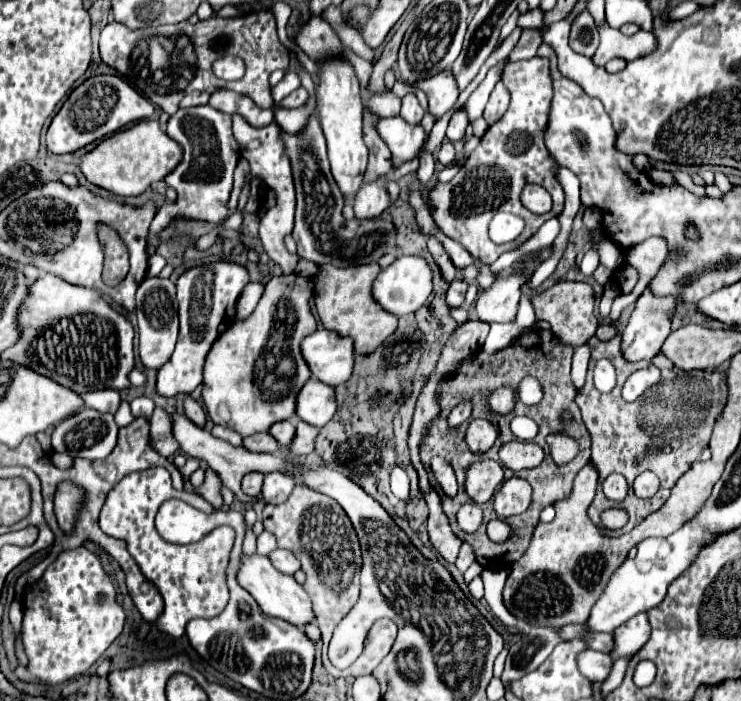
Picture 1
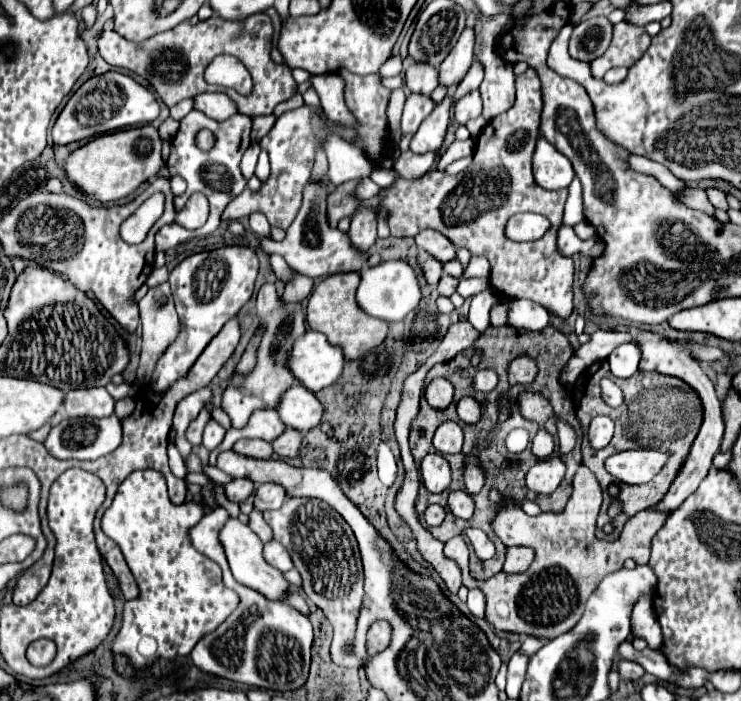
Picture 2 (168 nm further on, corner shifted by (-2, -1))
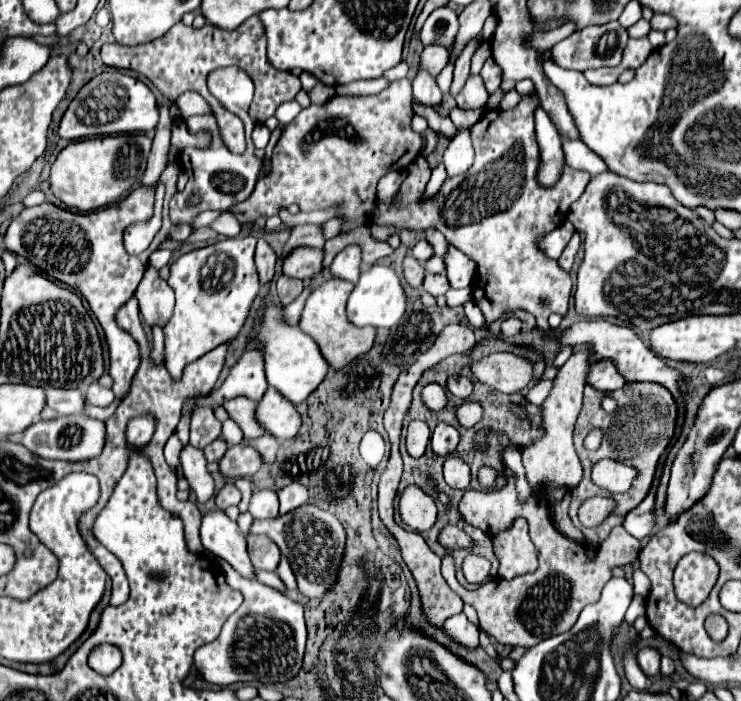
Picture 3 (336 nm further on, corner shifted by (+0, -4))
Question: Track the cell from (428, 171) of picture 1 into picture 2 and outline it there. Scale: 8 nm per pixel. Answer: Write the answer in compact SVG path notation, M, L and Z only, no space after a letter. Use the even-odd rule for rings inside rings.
M444 97L440 103L436 103L430 117L422 121L422 127L418 127L418 131L410 143L410 149L414 153L440 151L440 147L444 143L452 103L454 103L454 97Z

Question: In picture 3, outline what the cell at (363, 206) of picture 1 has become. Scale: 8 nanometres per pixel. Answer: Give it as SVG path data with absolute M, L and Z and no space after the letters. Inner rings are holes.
M350 244L334 258L330 270L336 278L356 284L360 276L360 260L362 260L362 248L358 244Z

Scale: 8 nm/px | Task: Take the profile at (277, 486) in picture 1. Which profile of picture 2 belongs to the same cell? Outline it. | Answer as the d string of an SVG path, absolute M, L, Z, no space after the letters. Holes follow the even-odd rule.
M266 483L260 485L254 491L254 507L258 511L266 511L266 509L278 509L282 507L282 503L286 501L286 491L276 485L276 483Z

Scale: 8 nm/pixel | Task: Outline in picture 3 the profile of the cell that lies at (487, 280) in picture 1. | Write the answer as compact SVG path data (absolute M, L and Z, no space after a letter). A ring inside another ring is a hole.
M434 229L426 230L425 235L428 242L432 244L436 255L444 257L447 252L447 247L449 245L445 236L440 231Z

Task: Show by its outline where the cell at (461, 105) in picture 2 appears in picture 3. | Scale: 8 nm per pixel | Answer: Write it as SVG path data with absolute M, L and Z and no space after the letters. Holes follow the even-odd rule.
M470 76L462 92L456 96L456 104L460 110L480 110L488 104L488 90L482 82L482 76Z

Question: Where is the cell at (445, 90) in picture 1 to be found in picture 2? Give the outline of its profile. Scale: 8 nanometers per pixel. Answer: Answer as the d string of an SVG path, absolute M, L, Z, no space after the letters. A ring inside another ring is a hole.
M466 27L458 39L458 43L452 47L450 55L440 65L440 83L446 87L452 87L462 81L462 77L468 73L472 65L474 55L474 43L476 33L474 27Z

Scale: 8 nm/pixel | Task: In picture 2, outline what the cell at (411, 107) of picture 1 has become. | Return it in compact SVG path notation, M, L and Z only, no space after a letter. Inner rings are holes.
M412 63L406 69L406 85L412 93L430 95L438 85L438 69L430 67L428 63Z

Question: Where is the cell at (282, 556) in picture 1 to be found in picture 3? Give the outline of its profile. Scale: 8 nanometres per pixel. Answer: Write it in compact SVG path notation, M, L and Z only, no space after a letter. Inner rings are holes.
M248 536L248 552L252 558L252 564L258 570L268 570L268 572L276 572L278 564L280 564L280 550L278 546L264 536Z

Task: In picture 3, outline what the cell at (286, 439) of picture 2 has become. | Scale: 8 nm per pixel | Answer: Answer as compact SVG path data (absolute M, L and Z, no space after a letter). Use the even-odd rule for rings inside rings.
M266 434L266 436L262 436L262 438L258 438L258 440L252 440L252 442L246 442L246 440L244 440L244 444L254 446L254 448L262 454L262 458L264 458L266 462L274 462L274 460L276 460L276 452L278 452L278 446L280 446L280 442L278 442L272 434Z

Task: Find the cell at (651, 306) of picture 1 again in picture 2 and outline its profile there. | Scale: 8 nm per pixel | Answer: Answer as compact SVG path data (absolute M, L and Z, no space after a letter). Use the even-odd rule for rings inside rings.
M616 347L608 355L608 365L610 373L620 379L628 379L638 371L638 361L640 361L640 351L638 347Z

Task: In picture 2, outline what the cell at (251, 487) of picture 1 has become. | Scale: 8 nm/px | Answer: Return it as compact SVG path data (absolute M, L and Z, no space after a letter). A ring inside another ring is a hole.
M234 479L230 485L224 487L226 497L234 503L244 503L254 493L254 483L250 479Z

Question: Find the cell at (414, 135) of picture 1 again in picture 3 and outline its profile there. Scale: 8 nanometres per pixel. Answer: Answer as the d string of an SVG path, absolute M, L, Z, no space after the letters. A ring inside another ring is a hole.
M418 72L416 78L412 80L412 88L414 88L414 102L420 104L420 106L440 106L442 102L442 92L436 84L436 80L430 76L430 74L424 74L424 72Z

